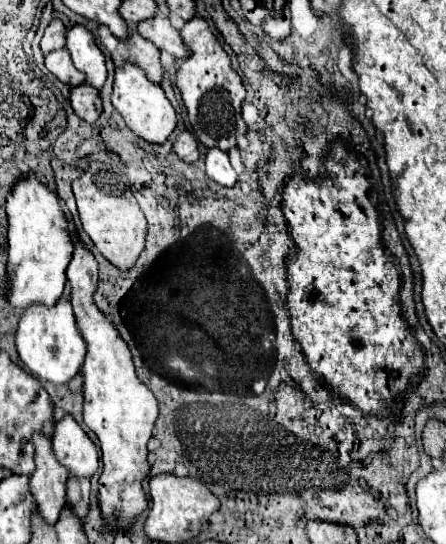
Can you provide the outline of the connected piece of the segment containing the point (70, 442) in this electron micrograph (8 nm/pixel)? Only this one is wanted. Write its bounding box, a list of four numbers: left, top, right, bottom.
[52,415,98,477]

